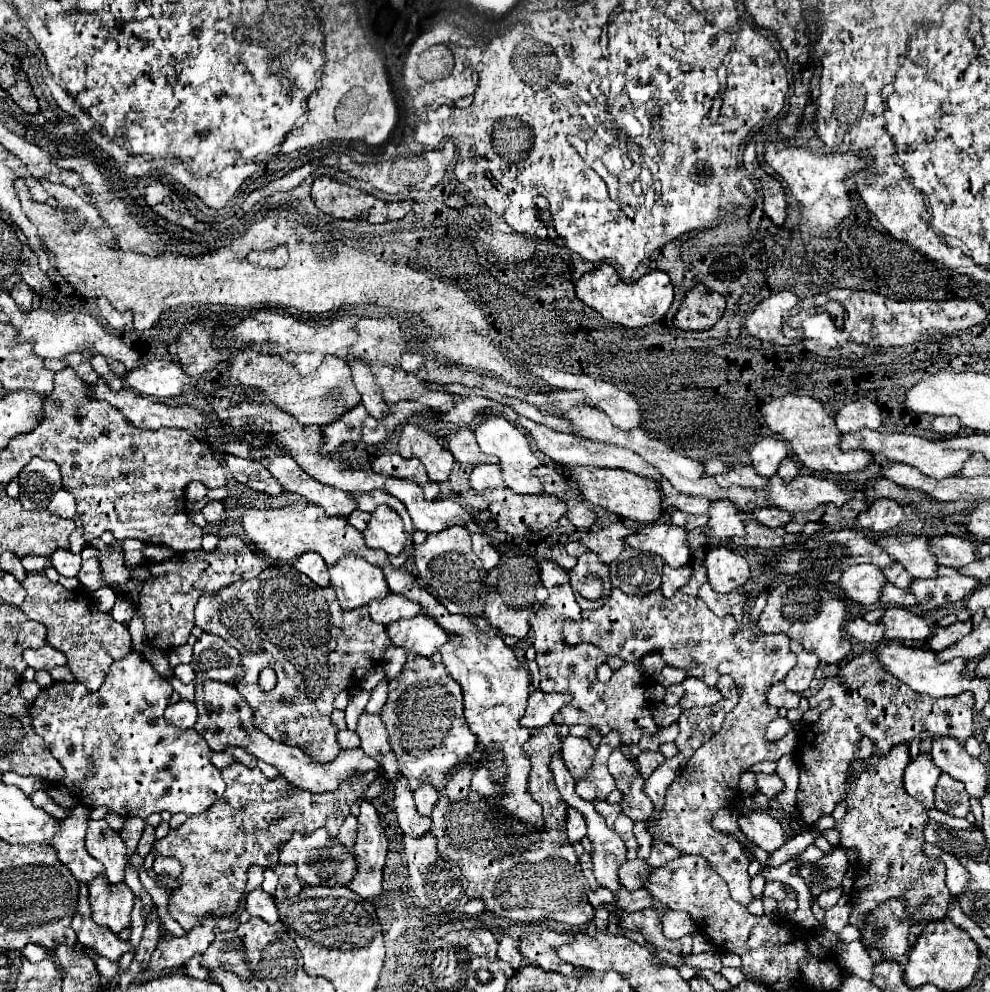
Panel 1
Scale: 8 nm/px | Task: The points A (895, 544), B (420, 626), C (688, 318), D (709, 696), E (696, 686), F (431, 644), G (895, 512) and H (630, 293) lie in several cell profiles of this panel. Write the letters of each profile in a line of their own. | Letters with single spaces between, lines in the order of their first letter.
A
B F
C
D E
G
H

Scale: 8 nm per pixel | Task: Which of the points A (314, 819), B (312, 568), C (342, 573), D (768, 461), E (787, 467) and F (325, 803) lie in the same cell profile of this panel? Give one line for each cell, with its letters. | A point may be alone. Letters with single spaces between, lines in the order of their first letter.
A F
B
C
D
E

